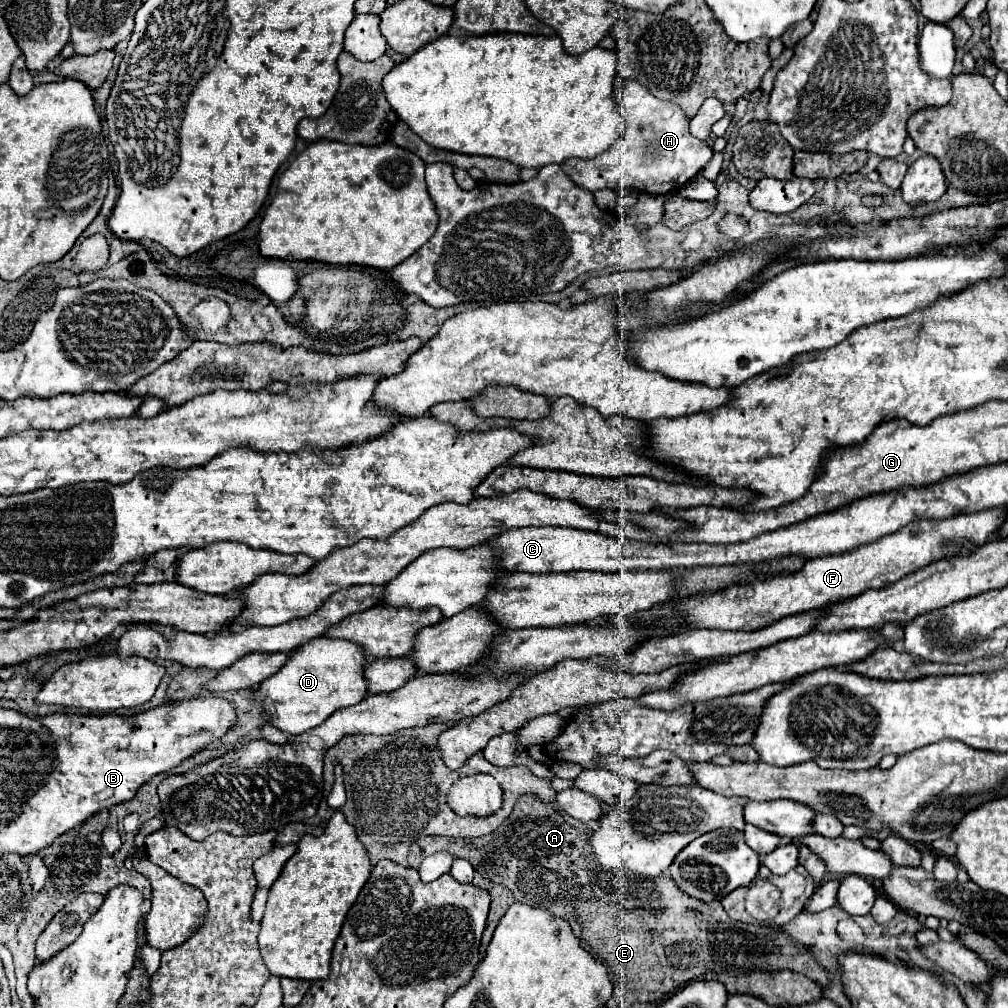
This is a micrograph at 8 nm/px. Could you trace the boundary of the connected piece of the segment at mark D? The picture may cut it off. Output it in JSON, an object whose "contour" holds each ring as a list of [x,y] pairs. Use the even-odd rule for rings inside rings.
{"contour":[[[316,638],[290,654],[290,660],[254,690],[258,702],[262,702],[272,724],[282,732],[296,736],[322,724],[338,708],[348,708],[368,694],[368,682],[364,670],[368,664],[360,644],[334,638]]]}

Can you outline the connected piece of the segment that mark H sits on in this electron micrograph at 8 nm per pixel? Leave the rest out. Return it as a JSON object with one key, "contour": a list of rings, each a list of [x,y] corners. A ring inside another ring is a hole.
{"contour":[[[616,78],[614,98],[624,122],[622,136],[594,158],[570,158],[562,164],[566,174],[590,192],[600,188],[636,188],[648,194],[668,194],[692,180],[712,158],[712,148],[690,134],[688,118],[676,104],[652,96],[636,80]]]}

